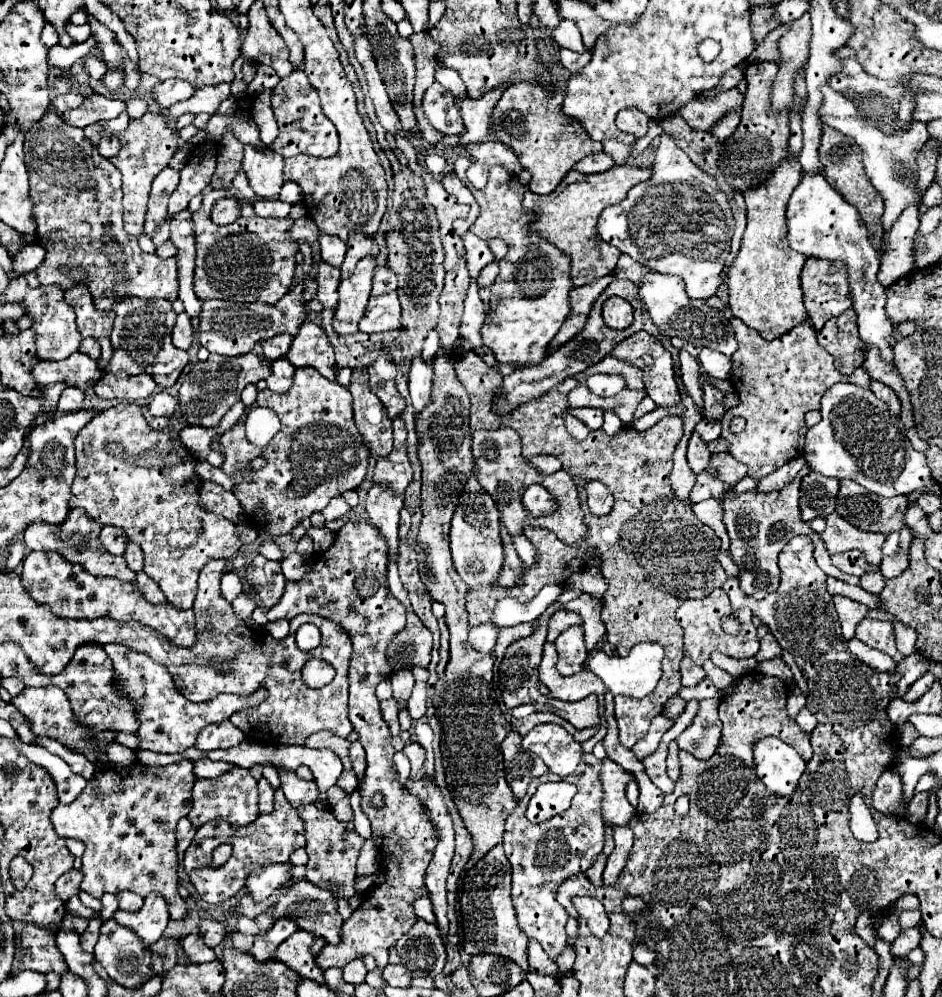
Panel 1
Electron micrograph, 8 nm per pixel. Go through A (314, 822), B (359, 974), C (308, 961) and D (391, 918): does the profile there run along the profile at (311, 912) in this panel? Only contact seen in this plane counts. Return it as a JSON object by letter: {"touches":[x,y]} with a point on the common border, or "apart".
{"A":{"touches":[322,886]},"B":"apart","C":{"touches":[308,931]},"D":{"touches":[339,935]}}

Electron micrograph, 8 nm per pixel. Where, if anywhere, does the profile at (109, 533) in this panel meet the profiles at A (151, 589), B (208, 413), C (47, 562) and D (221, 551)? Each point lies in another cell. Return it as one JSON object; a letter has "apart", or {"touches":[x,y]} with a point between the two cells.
{"A":"apart","B":"apart","C":"apart","D":{"touches":[120,528]}}

